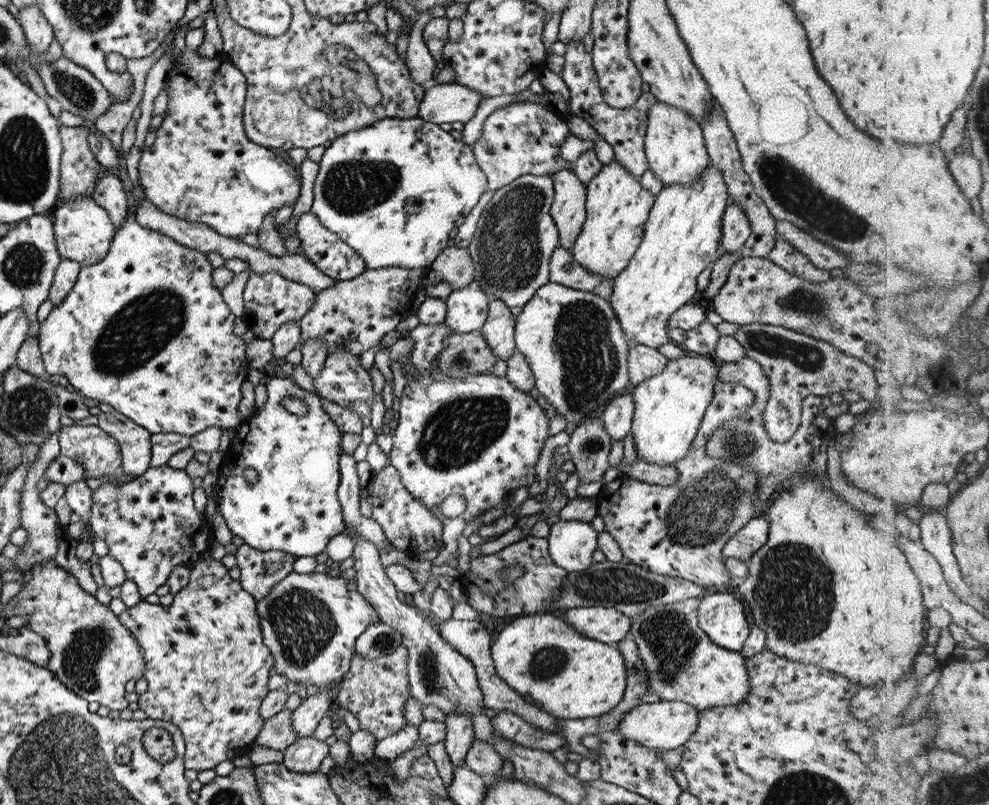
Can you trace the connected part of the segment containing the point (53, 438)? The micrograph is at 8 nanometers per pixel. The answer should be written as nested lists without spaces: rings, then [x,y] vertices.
[[[51,433],[51,435],[49,435],[38,448],[37,459],[28,466],[20,498],[20,526],[27,531],[28,537],[27,540],[19,546],[19,548],[21,548],[21,553],[13,559],[15,567],[21,568],[21,571],[19,572],[21,572],[25,578],[28,578],[33,563],[54,561],[58,540],[61,538],[61,535],[59,535],[58,532],[60,528],[58,528],[59,523],[55,516],[55,512],[52,508],[45,506],[41,502],[39,495],[37,495],[37,491],[35,490],[35,484],[39,478],[42,478],[44,470],[47,468],[49,462],[60,453],[57,433]]]

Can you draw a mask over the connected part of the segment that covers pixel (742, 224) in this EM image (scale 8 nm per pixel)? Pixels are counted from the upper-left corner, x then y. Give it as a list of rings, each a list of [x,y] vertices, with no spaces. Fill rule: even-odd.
[[[737,203],[726,205],[719,231],[721,231],[719,250],[723,253],[739,249],[750,234],[749,222],[745,220],[745,214],[743,210],[739,210]]]

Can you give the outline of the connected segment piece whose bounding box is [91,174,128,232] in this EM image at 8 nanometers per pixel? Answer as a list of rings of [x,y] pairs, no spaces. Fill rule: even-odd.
[[[101,174],[97,178],[91,198],[107,212],[107,216],[113,224],[113,230],[117,232],[128,212],[127,194],[125,194],[121,182],[111,174]]]

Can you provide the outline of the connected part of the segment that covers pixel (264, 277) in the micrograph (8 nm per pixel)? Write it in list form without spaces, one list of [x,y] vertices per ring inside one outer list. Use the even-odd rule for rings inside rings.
[[[238,258],[227,259],[222,265],[234,274],[249,271],[249,278],[242,292],[243,310],[240,317],[257,340],[270,340],[281,325],[289,321],[298,321],[315,302],[315,293],[309,286],[285,280],[278,272],[257,274],[249,268],[248,262]]]

